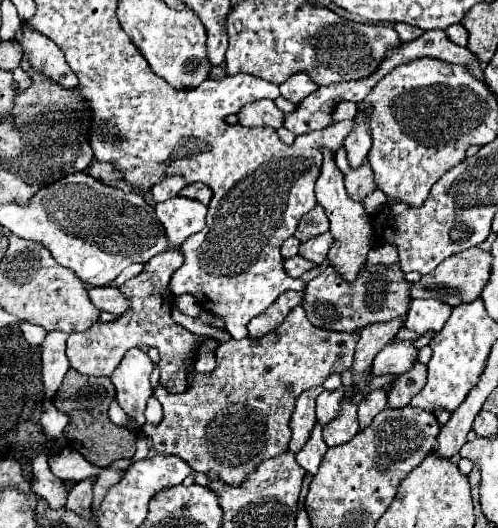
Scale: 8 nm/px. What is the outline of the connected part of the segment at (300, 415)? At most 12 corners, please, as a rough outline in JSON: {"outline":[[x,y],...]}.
{"outline":[[323,386],[305,390],[291,416],[293,454],[309,440],[315,416],[315,398]]}

